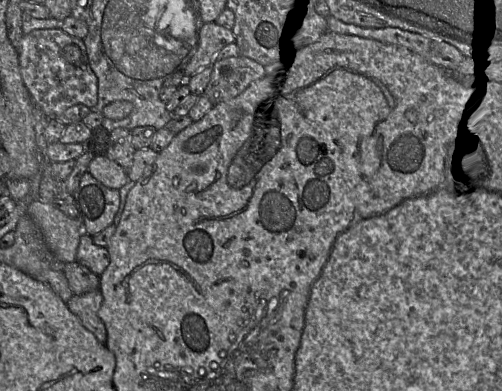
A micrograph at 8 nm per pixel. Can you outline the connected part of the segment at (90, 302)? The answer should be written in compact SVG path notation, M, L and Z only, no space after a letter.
M98 289L82 295L73 294L66 303L69 310L78 317L83 326L93 333L100 343L106 345L107 330L98 315L102 301L103 297Z

